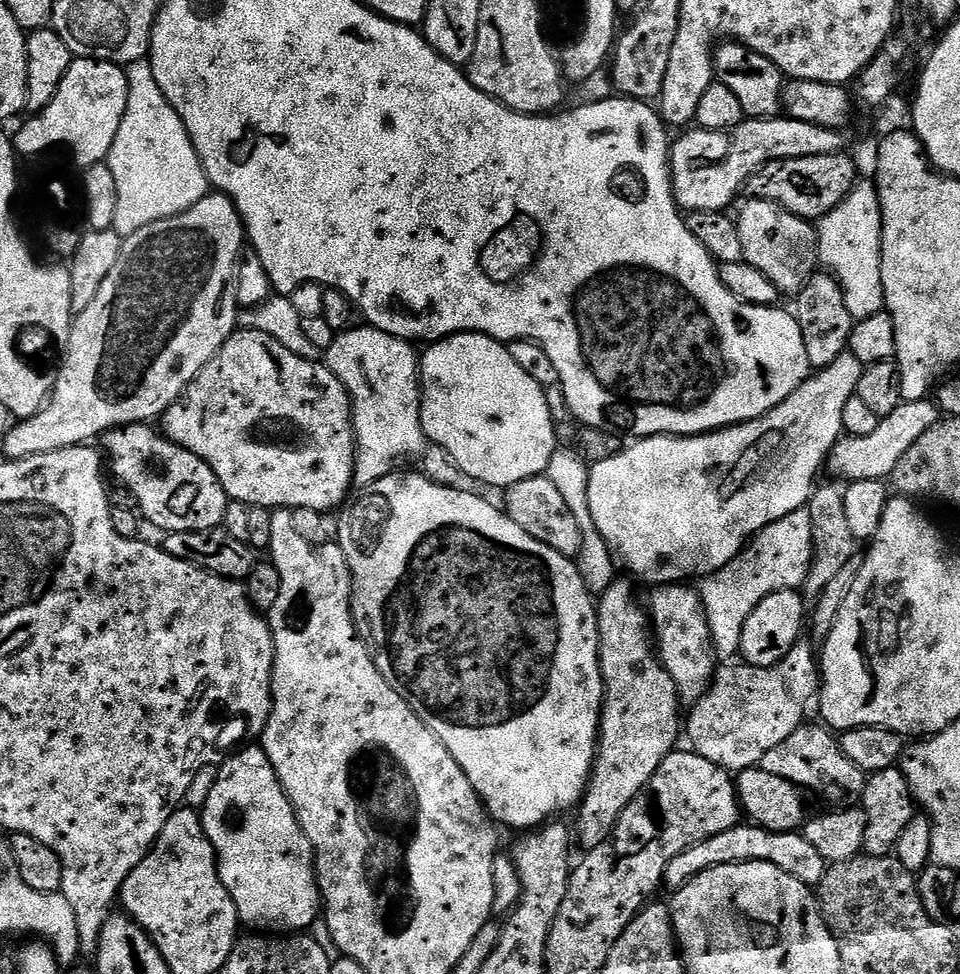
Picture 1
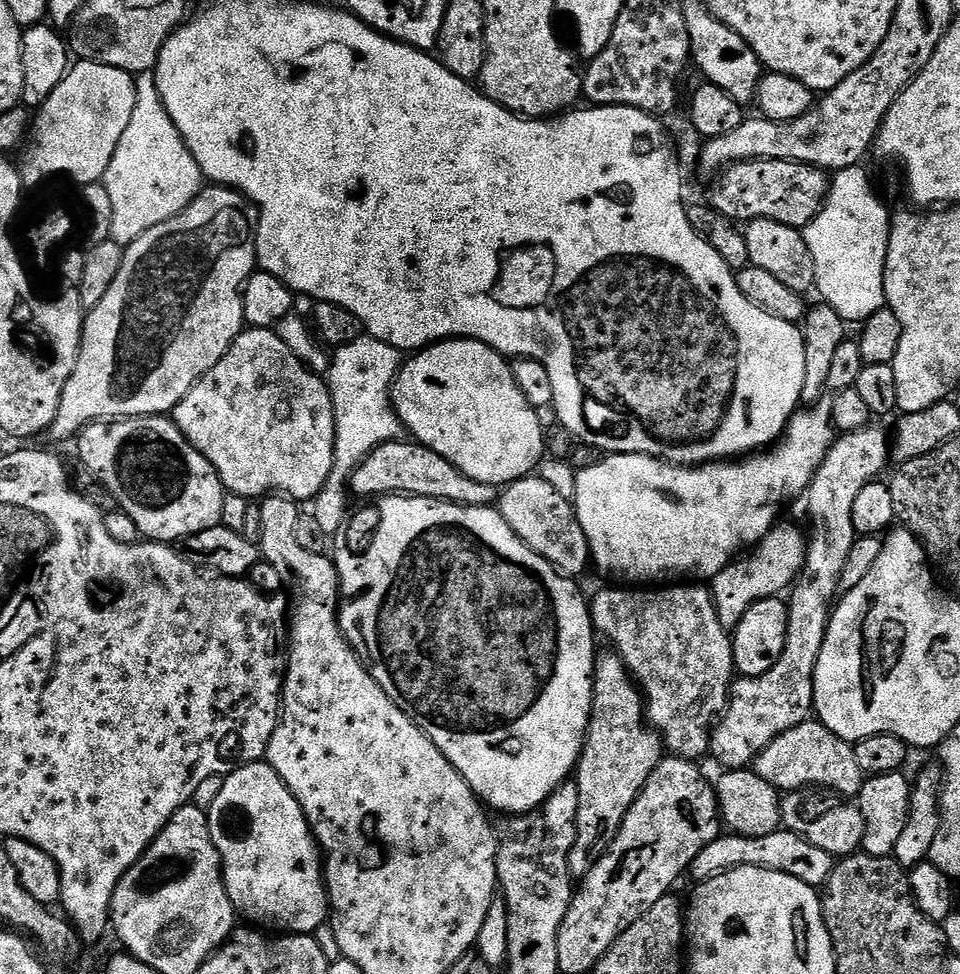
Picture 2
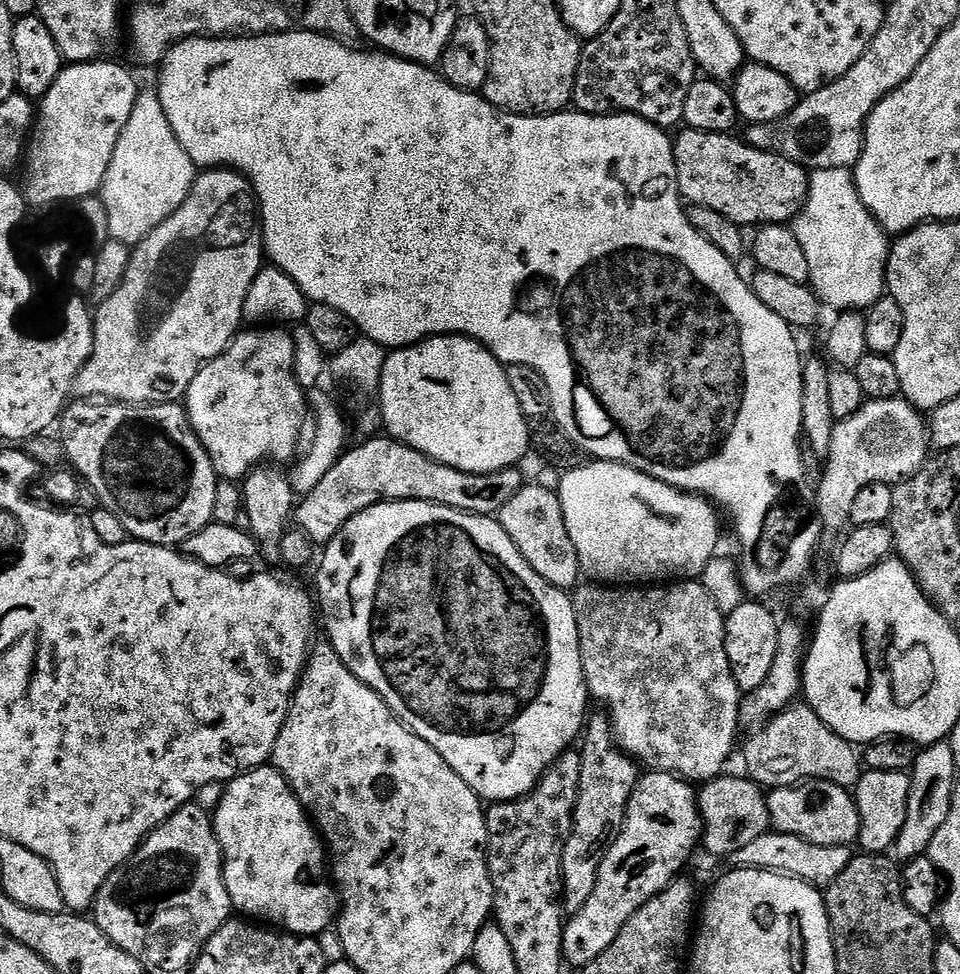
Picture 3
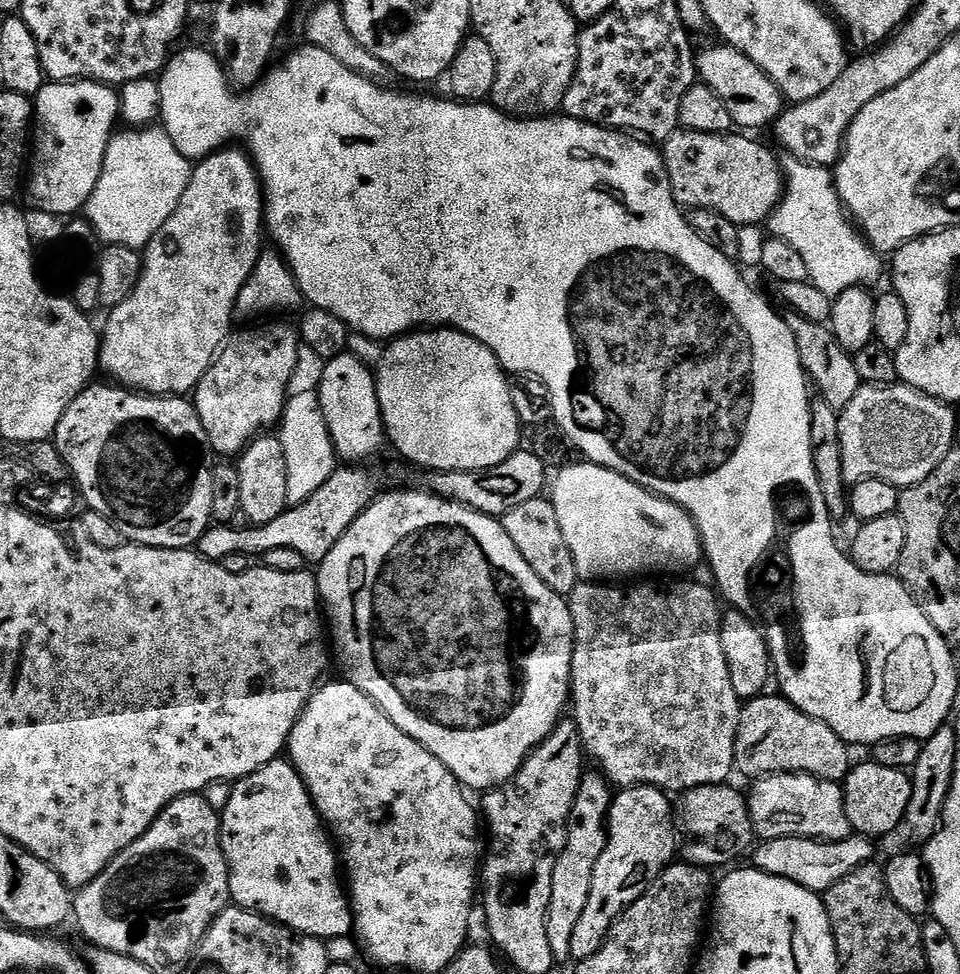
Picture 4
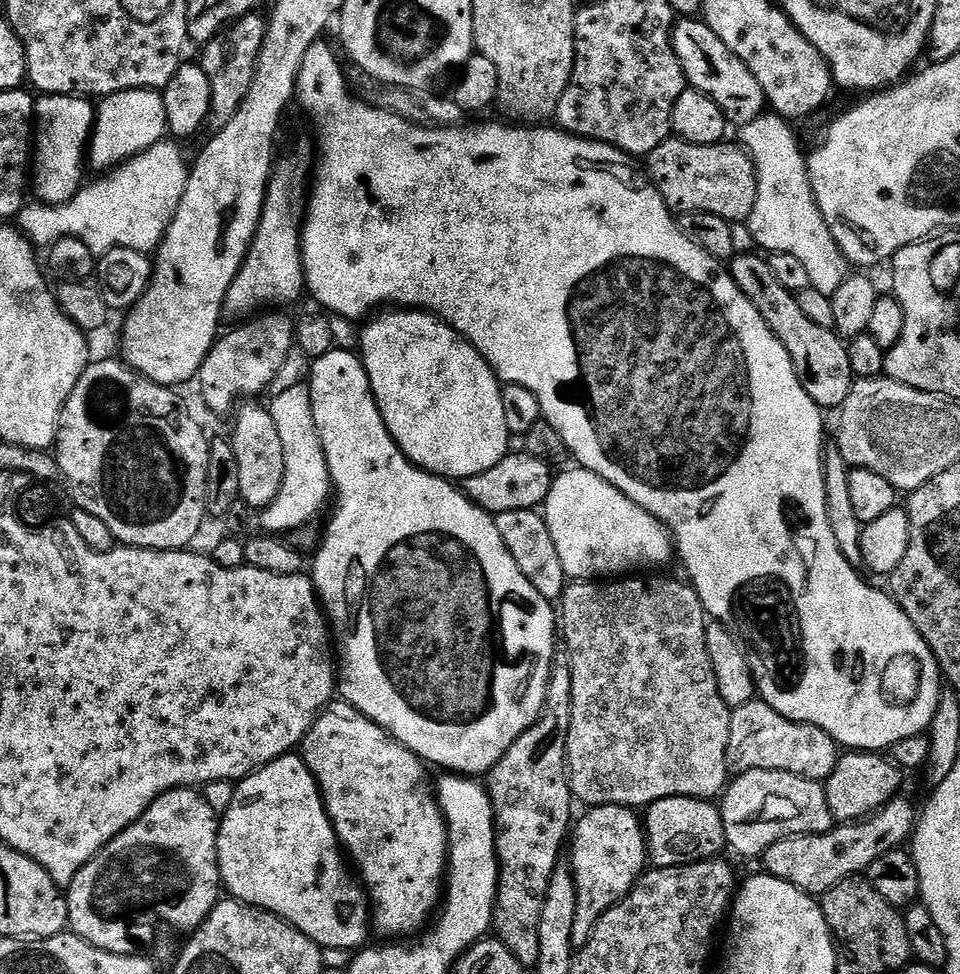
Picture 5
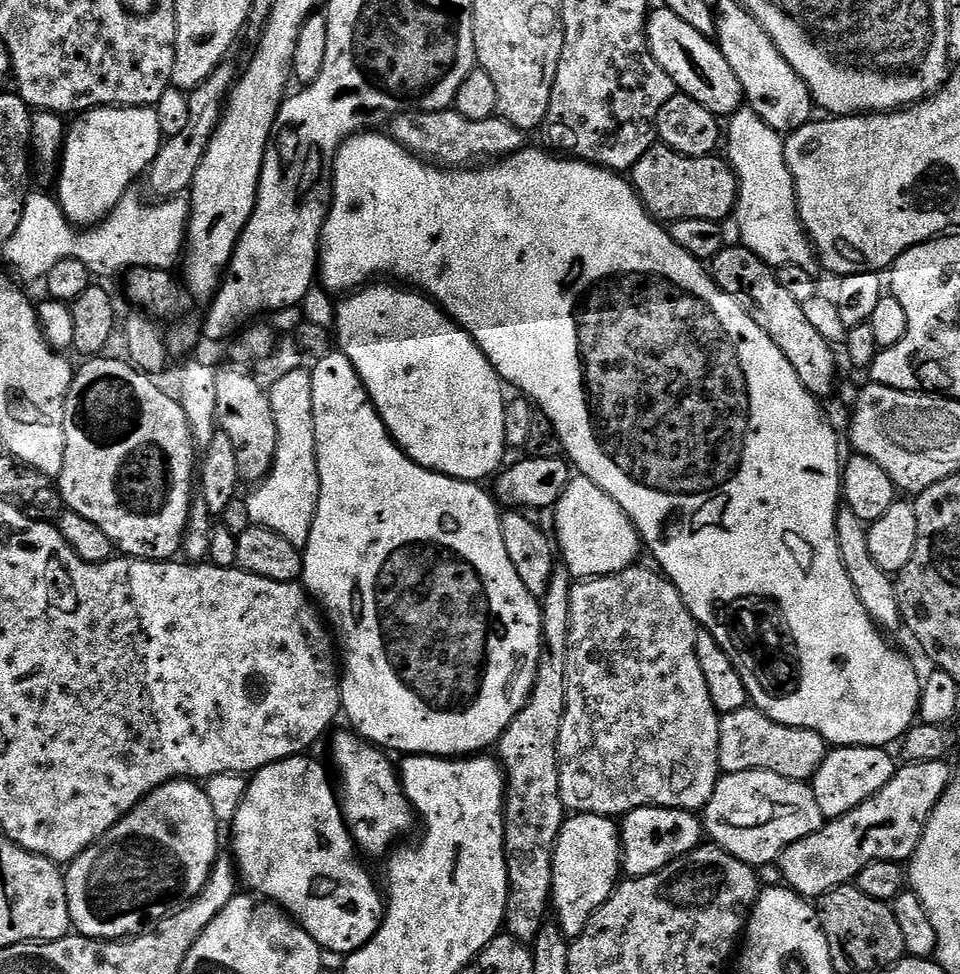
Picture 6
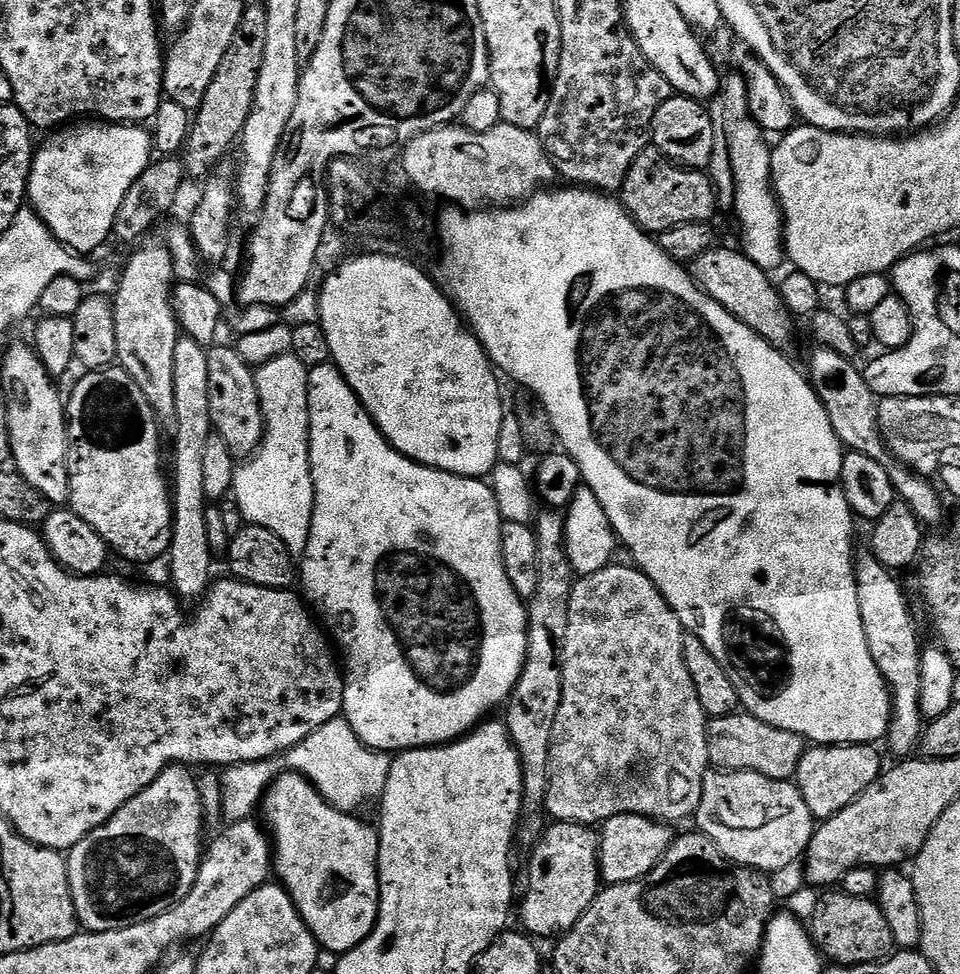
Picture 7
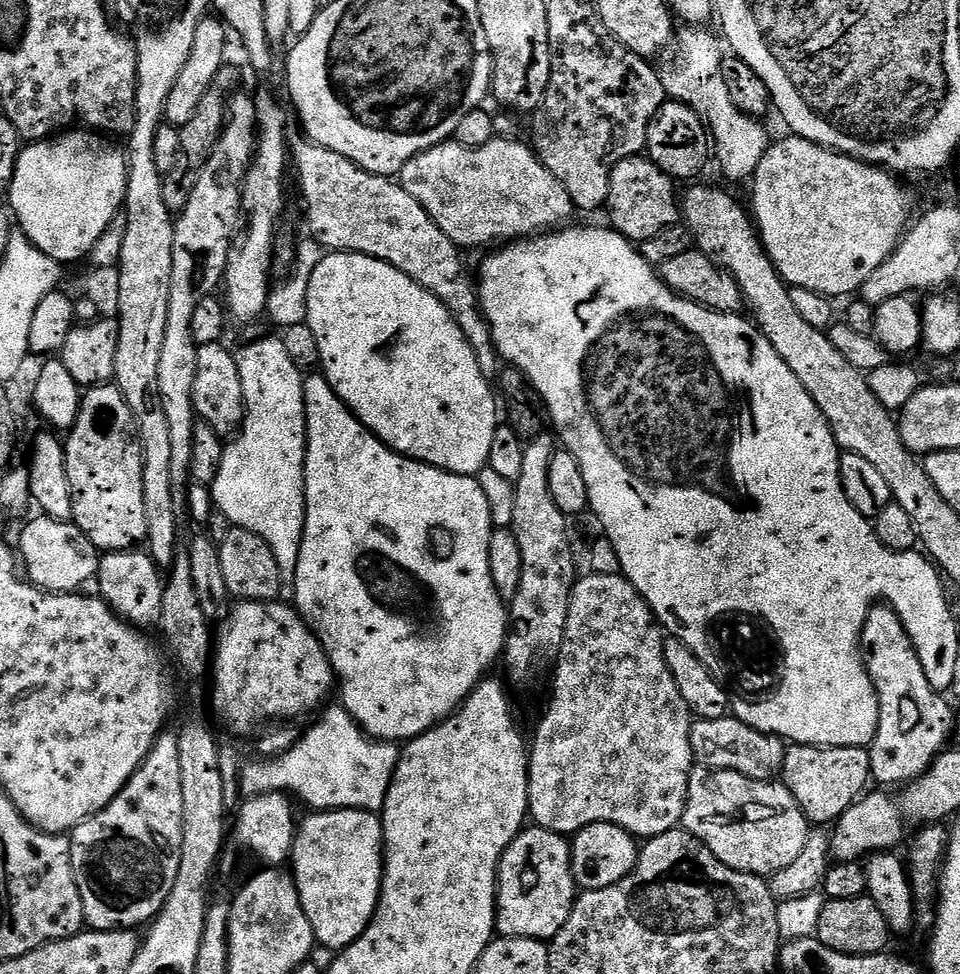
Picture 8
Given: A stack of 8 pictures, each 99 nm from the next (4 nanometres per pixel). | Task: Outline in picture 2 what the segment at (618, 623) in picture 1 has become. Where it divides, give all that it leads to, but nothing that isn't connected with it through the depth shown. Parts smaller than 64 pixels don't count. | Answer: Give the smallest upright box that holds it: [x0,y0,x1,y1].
[568,655,666,878]

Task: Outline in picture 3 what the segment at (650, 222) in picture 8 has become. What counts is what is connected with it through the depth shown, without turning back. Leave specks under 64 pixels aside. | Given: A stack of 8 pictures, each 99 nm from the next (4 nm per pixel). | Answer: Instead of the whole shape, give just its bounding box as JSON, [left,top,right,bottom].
[672,128,809,226]

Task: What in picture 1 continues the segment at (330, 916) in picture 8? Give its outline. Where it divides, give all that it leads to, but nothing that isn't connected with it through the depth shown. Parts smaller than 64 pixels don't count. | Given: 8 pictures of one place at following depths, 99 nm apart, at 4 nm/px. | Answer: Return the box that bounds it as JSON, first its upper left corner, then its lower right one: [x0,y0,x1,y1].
[202,747,322,934]

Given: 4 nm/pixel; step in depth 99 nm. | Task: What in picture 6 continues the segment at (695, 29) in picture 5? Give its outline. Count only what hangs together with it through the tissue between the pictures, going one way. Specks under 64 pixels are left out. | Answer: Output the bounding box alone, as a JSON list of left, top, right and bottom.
[648,6,745,118]

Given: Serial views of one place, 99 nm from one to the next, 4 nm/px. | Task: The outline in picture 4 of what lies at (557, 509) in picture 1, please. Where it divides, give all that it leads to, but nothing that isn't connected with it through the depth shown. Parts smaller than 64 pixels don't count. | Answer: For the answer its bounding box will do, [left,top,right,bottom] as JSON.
[502,498,578,598]

